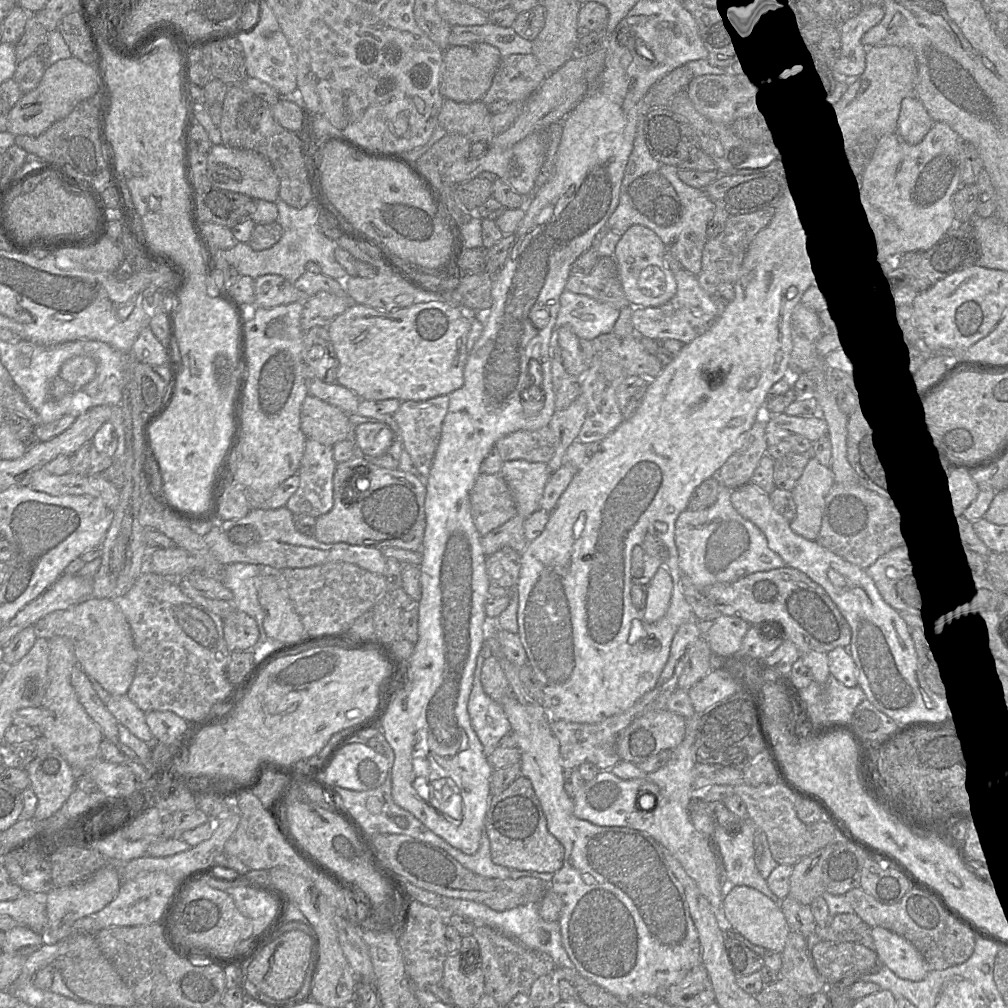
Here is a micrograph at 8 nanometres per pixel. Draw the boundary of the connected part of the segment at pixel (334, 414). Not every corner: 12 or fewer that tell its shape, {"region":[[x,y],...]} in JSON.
{"region":[[308,394],[300,410],[307,439],[333,446],[347,438],[348,417]]}

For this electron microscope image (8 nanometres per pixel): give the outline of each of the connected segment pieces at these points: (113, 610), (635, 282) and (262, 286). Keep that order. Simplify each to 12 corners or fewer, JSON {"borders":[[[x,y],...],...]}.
{"borders":[[[113,600],[42,617],[37,638],[67,638],[110,695],[127,694],[137,652]],[[632,225],[616,261],[631,306],[657,307],[676,293],[666,247]],[[280,275],[255,279],[254,307],[304,302],[307,296]]]}

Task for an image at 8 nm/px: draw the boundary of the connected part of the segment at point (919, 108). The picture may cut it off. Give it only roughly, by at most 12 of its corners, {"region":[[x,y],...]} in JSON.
{"region":[[915,95],[901,101],[896,133],[918,144],[934,123]]}

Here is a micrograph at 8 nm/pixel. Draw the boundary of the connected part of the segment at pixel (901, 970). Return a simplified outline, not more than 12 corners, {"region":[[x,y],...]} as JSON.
{"region":[[882,927],[871,934],[879,962],[917,982],[930,972],[904,937]]}

